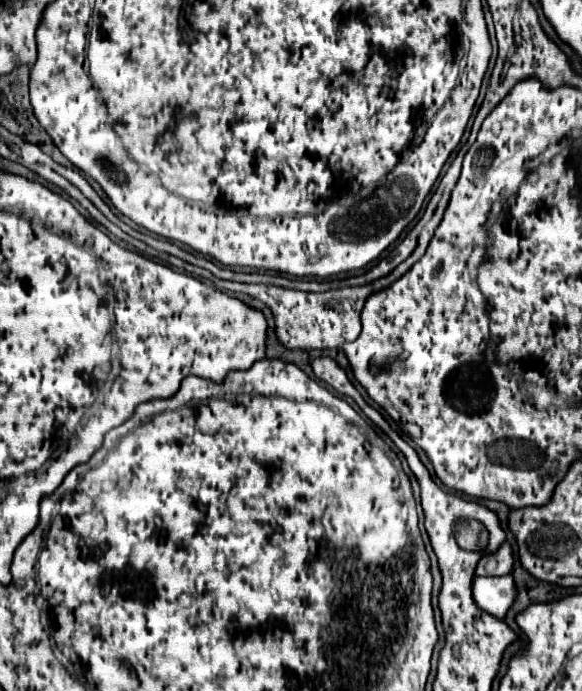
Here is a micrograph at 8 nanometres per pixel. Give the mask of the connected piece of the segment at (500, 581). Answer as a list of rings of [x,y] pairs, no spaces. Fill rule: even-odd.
[[[511,575],[503,577],[473,577],[473,599],[475,605],[485,611],[493,613],[493,617],[503,619],[507,609],[513,603],[515,597],[515,585]]]

